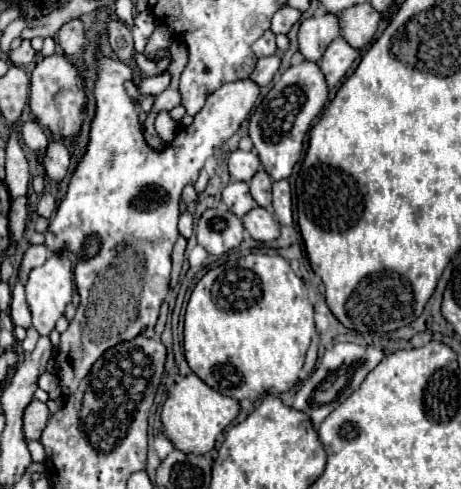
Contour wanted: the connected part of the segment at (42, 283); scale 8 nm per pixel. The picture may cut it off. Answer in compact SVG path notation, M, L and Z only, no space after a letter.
M66 252L52 254L40 268L34 268L30 272L26 284L26 300L32 312L32 326L38 330L40 336L48 336L56 328L56 322L58 318L64 316L66 306L72 302L72 296L74 296L74 272Z

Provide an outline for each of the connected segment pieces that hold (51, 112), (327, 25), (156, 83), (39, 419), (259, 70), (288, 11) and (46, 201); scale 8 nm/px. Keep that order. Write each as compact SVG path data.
M52 54L36 64L32 70L30 110L36 120L52 132L54 138L80 136L82 122L86 118L86 90L82 82L82 70L72 64L64 54Z
M318 12L312 18L304 20L298 30L298 48L306 60L318 62L326 52L328 44L342 34L336 14Z
M167 71L157 76L145 77L138 85L138 91L142 96L157 96L167 88L170 79L170 74Z
M34 398L24 412L24 436L26 436L26 440L40 440L42 430L46 428L48 420L50 420L48 406Z
M276 52L276 54L268 56L268 58L260 58L250 78L252 78L256 84L266 86L266 84L274 78L274 74L278 72L280 62L282 62L282 52Z
M282 6L274 16L272 16L272 32L274 34L288 34L290 28L300 20L300 10L294 10L290 6Z
M42 194L36 212L38 212L40 216L44 216L44 218L50 218L52 212L54 212L54 208L56 208L56 206L54 206L54 198L52 198L50 194Z

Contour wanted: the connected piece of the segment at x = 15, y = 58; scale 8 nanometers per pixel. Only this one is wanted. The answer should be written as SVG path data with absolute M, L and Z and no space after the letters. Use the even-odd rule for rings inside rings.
M23 40L20 48L16 48L16 50L12 50L10 54L8 54L8 60L14 64L14 66L22 66L22 64L30 64L32 60L34 60L34 56L36 56L36 50L32 48L29 40Z

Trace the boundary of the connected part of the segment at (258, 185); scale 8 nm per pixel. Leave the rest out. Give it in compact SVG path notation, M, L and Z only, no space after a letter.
M258 170L258 174L254 174L254 178L250 180L250 192L252 192L252 198L256 200L258 206L270 208L272 178L264 170Z

